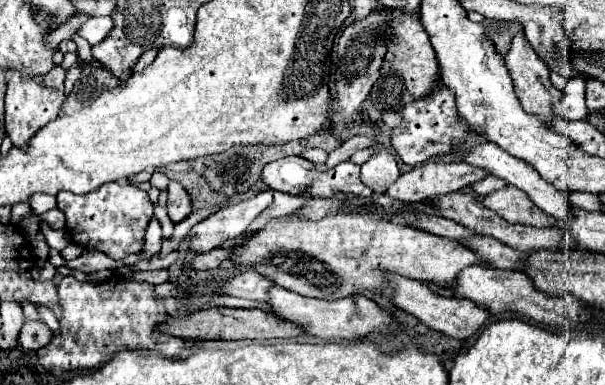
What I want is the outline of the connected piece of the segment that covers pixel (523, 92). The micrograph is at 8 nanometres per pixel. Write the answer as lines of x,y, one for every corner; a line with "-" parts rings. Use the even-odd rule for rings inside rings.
519,32
513,40
511,40
511,46
509,50
503,54
503,60
505,60
505,66
511,74
511,80
513,80
513,86
515,86
515,92
519,96
519,100
523,102
523,108
529,112
529,114
535,114
541,122
547,122
553,114
553,108
551,108
551,102
555,102
557,98
561,98
561,92
551,84
549,80
549,68
545,66
545,62
535,54
535,50
531,48
531,44
527,42
525,34

